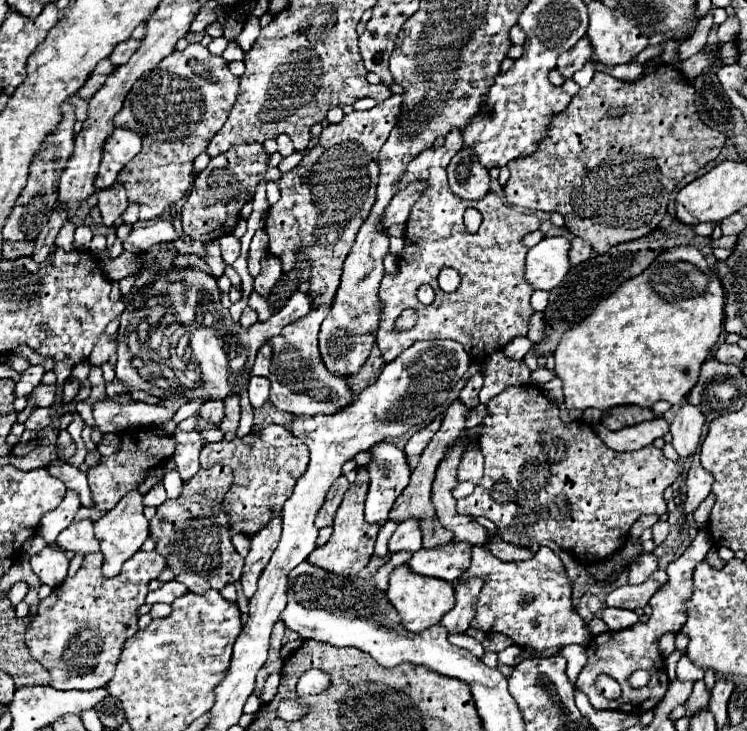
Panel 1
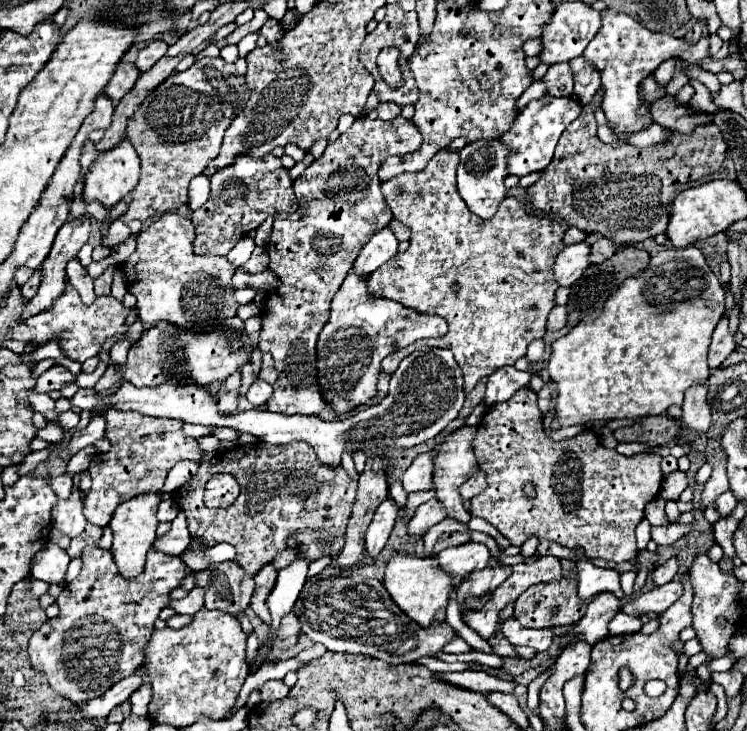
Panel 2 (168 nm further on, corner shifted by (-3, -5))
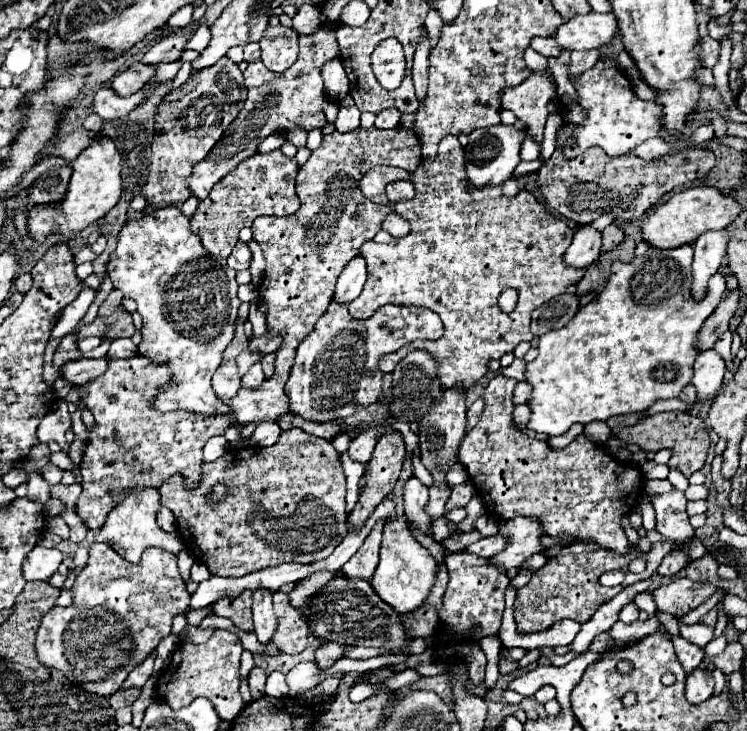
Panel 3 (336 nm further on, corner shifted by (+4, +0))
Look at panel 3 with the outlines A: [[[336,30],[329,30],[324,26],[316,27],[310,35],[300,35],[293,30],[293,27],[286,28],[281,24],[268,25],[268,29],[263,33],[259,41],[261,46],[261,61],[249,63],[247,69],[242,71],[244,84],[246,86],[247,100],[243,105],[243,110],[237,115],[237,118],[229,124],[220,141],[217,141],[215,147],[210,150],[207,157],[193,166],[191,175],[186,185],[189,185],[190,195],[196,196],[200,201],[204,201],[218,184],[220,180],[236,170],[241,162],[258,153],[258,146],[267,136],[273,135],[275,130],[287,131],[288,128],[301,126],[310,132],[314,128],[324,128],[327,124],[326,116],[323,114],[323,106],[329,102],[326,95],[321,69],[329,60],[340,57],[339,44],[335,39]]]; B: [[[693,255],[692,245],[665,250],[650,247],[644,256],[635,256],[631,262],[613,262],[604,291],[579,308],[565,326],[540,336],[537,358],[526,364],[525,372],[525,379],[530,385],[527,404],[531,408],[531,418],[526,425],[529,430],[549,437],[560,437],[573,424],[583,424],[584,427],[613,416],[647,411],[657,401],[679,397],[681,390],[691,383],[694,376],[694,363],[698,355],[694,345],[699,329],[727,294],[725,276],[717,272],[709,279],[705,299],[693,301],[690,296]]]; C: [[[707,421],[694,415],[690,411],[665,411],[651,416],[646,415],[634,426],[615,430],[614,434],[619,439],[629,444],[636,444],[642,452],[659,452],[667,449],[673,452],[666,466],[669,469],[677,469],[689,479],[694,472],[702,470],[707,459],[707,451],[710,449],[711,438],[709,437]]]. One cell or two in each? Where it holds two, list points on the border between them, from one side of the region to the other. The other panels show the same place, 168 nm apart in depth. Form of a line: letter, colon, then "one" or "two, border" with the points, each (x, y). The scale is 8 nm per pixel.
A: two, border (299, 34), (297, 41), (298, 54), (289, 67), (280, 73), (276, 73), (259, 61)
B: one
C: one

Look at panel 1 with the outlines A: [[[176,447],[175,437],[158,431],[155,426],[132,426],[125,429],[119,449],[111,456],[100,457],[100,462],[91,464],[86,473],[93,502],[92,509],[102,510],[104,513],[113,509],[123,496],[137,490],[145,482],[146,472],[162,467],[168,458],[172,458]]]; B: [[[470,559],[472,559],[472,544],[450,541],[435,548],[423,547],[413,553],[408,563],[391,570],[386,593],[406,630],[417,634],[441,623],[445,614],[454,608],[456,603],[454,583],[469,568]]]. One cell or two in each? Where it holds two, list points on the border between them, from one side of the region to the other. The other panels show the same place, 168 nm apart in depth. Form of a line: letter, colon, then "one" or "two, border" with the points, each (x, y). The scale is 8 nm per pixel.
A: one
B: two, border (408, 563), (409, 567), (416, 573), (440, 577), (453, 583)

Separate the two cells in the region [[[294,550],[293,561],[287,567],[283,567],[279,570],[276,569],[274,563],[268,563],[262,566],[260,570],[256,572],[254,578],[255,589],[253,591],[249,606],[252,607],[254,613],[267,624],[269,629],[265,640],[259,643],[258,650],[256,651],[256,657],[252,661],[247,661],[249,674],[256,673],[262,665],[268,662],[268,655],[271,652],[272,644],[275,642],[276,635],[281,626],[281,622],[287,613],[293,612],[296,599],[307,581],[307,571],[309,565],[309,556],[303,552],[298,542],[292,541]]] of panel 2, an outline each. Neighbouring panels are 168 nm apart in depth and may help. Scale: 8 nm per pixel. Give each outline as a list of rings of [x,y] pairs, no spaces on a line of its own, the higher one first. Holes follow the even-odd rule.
[[[292,541],[294,550],[293,561],[287,567],[277,570],[276,584],[273,584],[272,591],[269,591],[265,599],[265,607],[268,608],[270,622],[265,640],[259,643],[256,657],[247,661],[249,674],[256,673],[262,665],[268,662],[268,655],[271,652],[272,644],[281,626],[281,622],[287,613],[293,612],[296,599],[307,581],[309,556],[303,552],[298,542]]]
[[[268,563],[262,566],[256,572],[254,578],[255,589],[253,591],[249,606],[252,607],[254,613],[269,624],[270,616],[268,608],[265,607],[265,599],[268,598],[269,591],[272,591],[273,584],[276,584],[277,569],[274,563]]]

